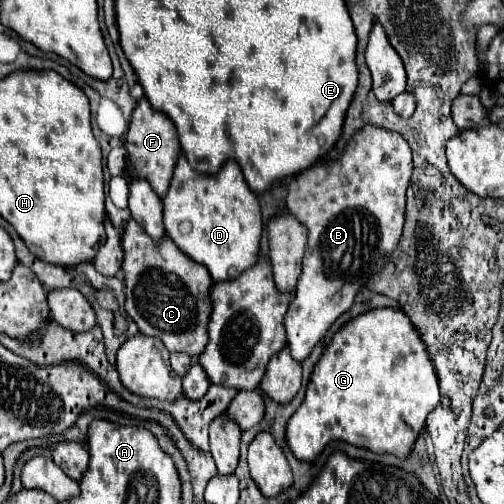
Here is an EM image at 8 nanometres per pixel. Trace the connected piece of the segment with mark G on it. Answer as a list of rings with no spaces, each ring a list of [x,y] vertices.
[[[374,308],[334,334],[312,372],[304,402],[288,420],[286,440],[294,456],[306,462],[312,462],[332,440],[344,440],[376,454],[406,458],[438,400],[440,388],[432,360],[408,316],[398,308]]]

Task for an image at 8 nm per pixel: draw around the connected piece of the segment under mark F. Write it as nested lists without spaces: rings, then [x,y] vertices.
[[[142,98],[142,100],[138,100],[138,104],[132,112],[124,146],[128,150],[128,164],[130,164],[128,176],[146,178],[150,182],[150,186],[154,188],[154,192],[160,194],[160,198],[162,198],[168,190],[172,170],[174,170],[176,158],[180,154],[180,142],[178,142],[178,132],[176,132],[174,122],[164,112],[154,110],[146,98]]]

